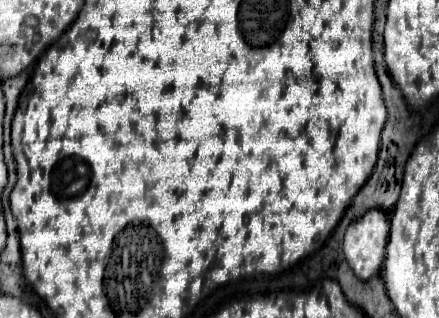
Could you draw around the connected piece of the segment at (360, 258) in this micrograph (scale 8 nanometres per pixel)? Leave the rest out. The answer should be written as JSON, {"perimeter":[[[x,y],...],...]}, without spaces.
{"perimeter":[[[378,208],[368,210],[354,220],[344,236],[344,256],[360,280],[368,280],[380,272],[388,242],[390,220]]]}

